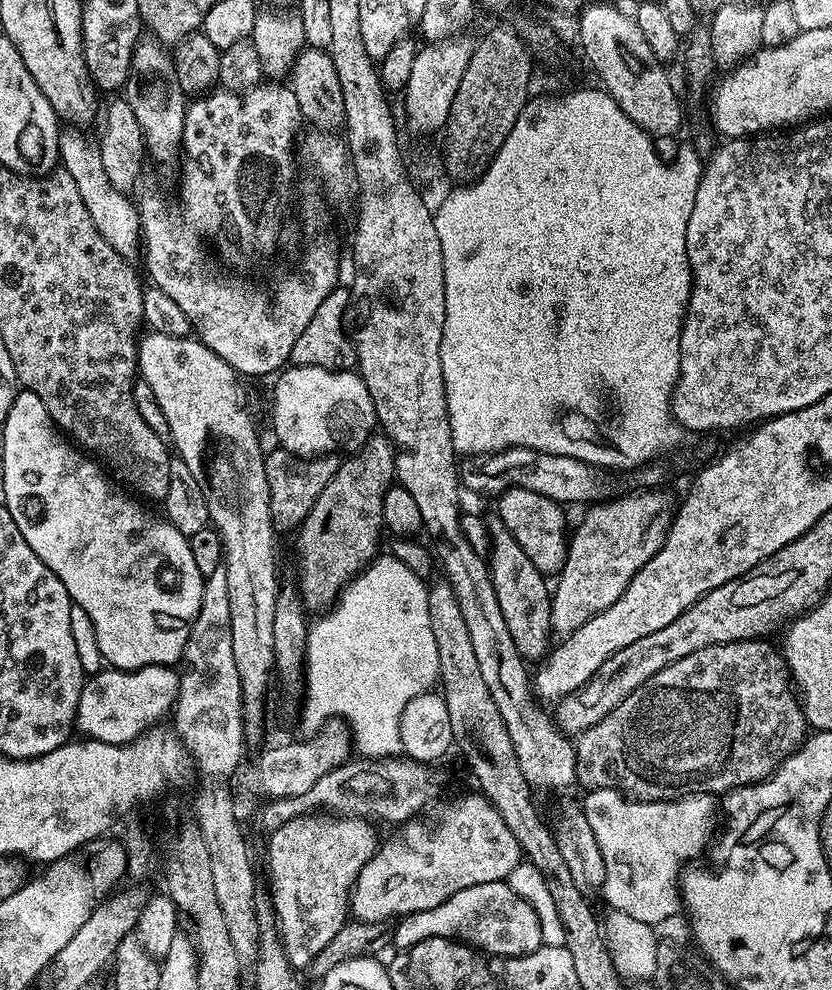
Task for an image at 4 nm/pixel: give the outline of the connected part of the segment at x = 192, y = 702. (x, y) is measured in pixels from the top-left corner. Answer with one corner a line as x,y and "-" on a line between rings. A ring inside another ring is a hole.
221,566
204,581
202,606
198,610
198,618
194,618
194,626
186,642
180,664
179,696
172,711
173,731
192,757
197,771
212,778
228,776
237,768
242,758
246,733
241,678
238,676
237,662
234,661
234,641
230,630
230,585
226,582
226,572
227,568

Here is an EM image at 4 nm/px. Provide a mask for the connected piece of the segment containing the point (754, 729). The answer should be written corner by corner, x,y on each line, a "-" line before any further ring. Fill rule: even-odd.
744,638
739,642
728,643
732,644
709,643
707,646
697,647
696,651
691,652
686,658
682,658
678,662
674,662
662,670
658,670
654,673
654,675
649,676
646,680
639,681
639,683
635,685
636,689
634,689
633,692
625,698
625,700
623,697
623,699
617,703
616,707
606,714
606,718
599,720
597,724
593,726
593,728
588,728
585,730
585,732
579,733
578,739
574,744
576,749
576,779
579,787
584,787
584,790
591,790
593,788
617,788
619,792
623,792
625,796
633,800
671,800
673,798
679,798
685,794
717,794
716,792
727,794
731,792
733,788
745,788
748,784
759,784
760,781
768,779
768,777
771,776
777,768
779,768
781,762
784,761
786,757
793,755
793,753
795,753
797,749
804,744
806,737
809,735
810,729
808,726
808,719
805,718
804,710
800,706
797,693
790,687
790,676
786,671
785,665
782,663
781,657
777,655
777,653
776,656
774,653
772,653
772,648
770,645
759,644
762,642
756,638

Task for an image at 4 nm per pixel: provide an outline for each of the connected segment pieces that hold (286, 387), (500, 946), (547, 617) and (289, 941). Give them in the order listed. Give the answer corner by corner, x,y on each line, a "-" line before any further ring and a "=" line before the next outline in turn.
288,366
275,380
272,428
285,453
296,458
351,454
374,435
378,424
374,402
364,379
355,371
332,372
318,366
=
503,880
482,882
478,886
458,890
458,894
454,894
446,902
442,902
430,910
405,915
401,920
404,921
396,928
397,945
395,946
400,950
409,948
431,936
441,936
447,940
459,940
489,956
528,956
544,944
538,914
517,894
511,883
=
492,514
492,517
488,516
486,523
488,535
491,539
490,571
494,582
494,594
498,594
498,606
502,606
502,618
506,618
506,630
510,630
510,638
514,638
514,646
525,661
543,661
550,652
548,639
553,639
554,636
550,584
544,581
547,580
545,573
539,572
534,566
534,562
530,562
530,558
526,558
522,546
518,546
518,542
514,542
510,530
506,530
506,526
500,521
499,515
=
298,815
272,830
268,836
268,876
272,879
270,907
278,925
280,941
284,943
284,953
296,970
307,969
314,958
322,954
326,946
330,946
330,938
334,938
334,934
338,934
338,930
346,923
350,912
350,893
356,878
378,847
375,823
358,816
316,815

